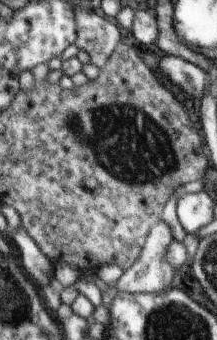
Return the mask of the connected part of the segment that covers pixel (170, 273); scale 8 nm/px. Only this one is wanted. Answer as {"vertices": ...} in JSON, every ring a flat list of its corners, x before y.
{"vertices":[[159,220,147,234,139,259,112,287,119,292,136,294,157,293,176,284,176,269,166,256,173,240,171,226]]}

